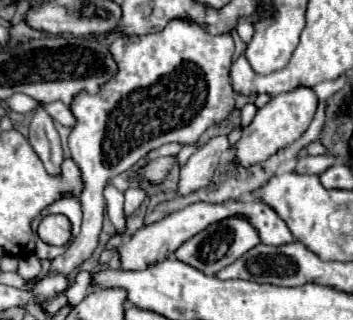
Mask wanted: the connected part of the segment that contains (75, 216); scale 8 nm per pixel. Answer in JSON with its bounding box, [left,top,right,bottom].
[38,193,82,239]

